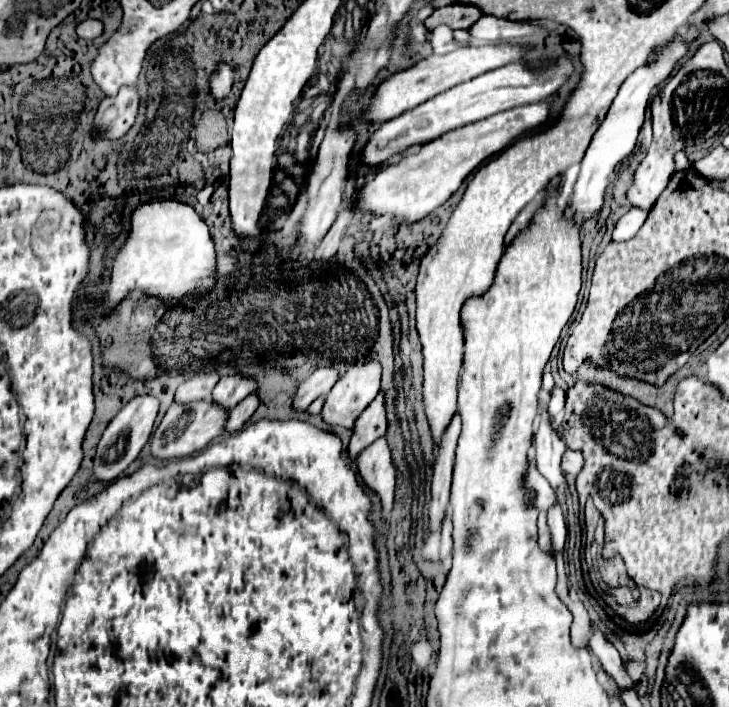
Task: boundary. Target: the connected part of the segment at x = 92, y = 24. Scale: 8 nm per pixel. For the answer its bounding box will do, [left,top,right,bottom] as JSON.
[76,20,102,40]

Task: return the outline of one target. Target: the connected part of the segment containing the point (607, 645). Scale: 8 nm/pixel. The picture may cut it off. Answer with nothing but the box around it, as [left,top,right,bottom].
[590,626,634,688]

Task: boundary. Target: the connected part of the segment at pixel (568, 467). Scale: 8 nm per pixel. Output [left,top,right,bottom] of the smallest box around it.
[561,449,584,477]

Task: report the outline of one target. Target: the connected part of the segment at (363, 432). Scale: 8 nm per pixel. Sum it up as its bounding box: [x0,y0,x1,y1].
[346,394,386,460]

